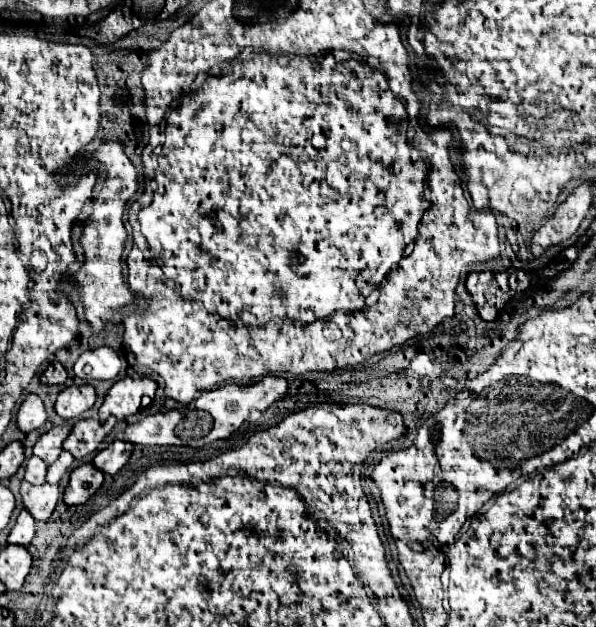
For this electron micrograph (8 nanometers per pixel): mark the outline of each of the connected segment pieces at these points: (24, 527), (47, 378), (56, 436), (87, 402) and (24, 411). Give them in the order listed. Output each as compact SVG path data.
M23 509L21 515L17 517L15 527L11 529L11 533L7 537L7 543L27 547L33 537L35 537L35 519L31 517L31 513L27 509Z
M53 361L45 369L45 373L41 375L41 381L47 383L47 385L61 385L61 383L65 383L65 379L67 379L67 371L59 361Z
M69 423L51 427L47 433L43 433L43 435L39 437L39 441L37 441L35 447L33 447L33 453L39 455L45 463L53 463L53 461L61 455L61 451L63 451L63 441L65 441L65 437L69 435L69 431L71 431L71 425L69 425Z
M73 385L73 387L65 387L59 393L55 411L63 419L75 419L93 405L95 405L95 389L91 385L79 385L79 387Z
M29 393L17 411L17 425L21 431L33 431L47 421L45 405L39 395Z

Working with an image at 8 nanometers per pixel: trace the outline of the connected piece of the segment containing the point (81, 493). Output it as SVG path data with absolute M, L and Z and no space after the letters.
M93 463L79 465L69 479L69 485L65 489L65 503L67 505L81 505L85 503L105 481L105 475L95 469Z

